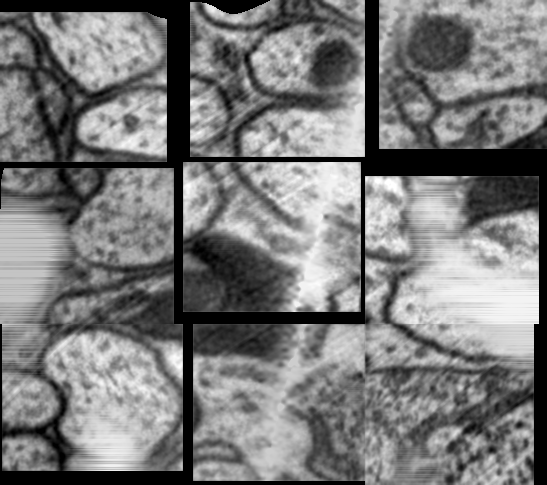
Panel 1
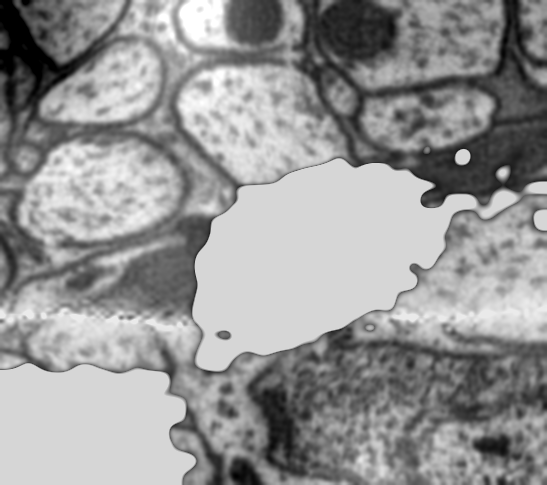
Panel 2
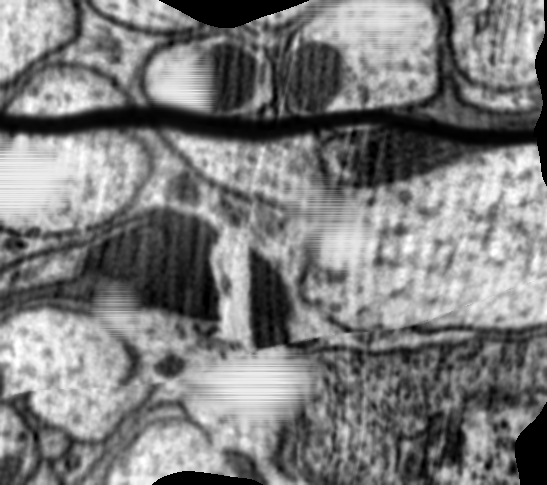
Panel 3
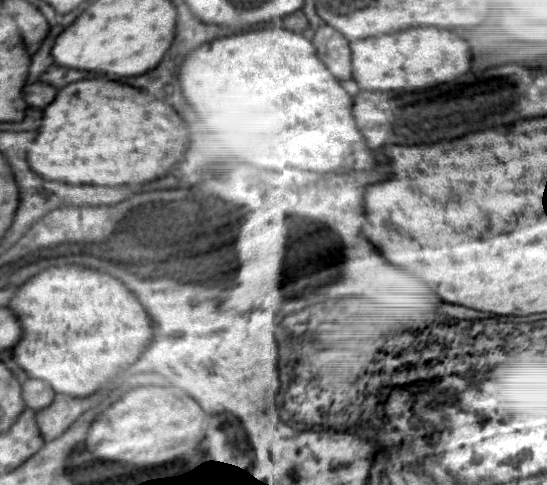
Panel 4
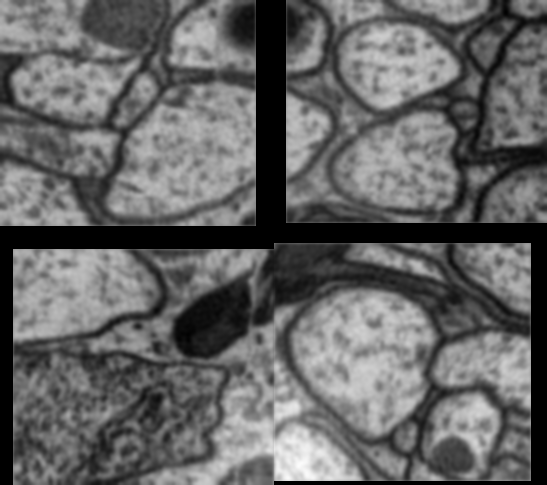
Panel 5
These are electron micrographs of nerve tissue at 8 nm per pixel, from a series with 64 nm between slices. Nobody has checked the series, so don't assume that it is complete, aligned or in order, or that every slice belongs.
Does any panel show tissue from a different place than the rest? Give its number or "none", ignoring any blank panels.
none

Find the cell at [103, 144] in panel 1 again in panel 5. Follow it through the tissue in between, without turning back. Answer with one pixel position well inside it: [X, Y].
[388, 64]

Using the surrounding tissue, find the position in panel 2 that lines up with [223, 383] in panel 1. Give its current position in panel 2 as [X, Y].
[187, 349]

